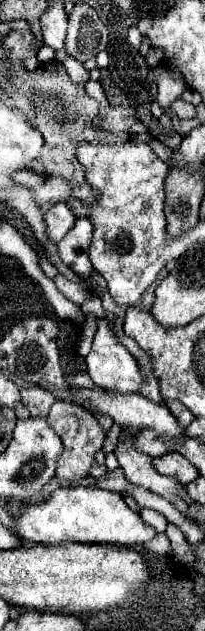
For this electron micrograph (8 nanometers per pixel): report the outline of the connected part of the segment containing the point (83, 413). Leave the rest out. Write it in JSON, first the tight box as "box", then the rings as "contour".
{"box":[48,401,104,483],"contour":[[[56,401],[48,413],[48,423],[58,433],[58,437],[62,439],[62,445],[64,445],[64,451],[62,451],[62,455],[58,459],[58,467],[56,467],[56,477],[64,483],[72,483],[72,481],[78,481],[84,475],[88,475],[88,469],[94,463],[94,453],[98,449],[102,449],[102,443],[104,443],[104,431],[98,425],[98,421],[84,407],[80,407],[76,403]]]}

